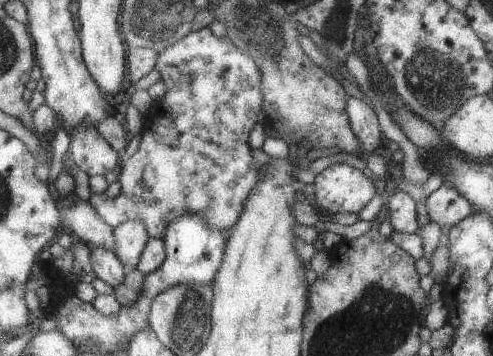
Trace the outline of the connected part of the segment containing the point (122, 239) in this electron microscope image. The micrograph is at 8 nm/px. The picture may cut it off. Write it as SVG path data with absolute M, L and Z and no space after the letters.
M130 219L122 223L122 226L115 228L115 235L118 241L115 253L118 258L126 267L138 268L142 253L151 239L144 219Z

